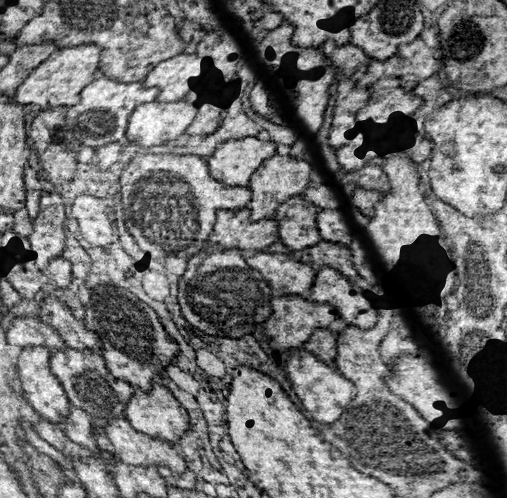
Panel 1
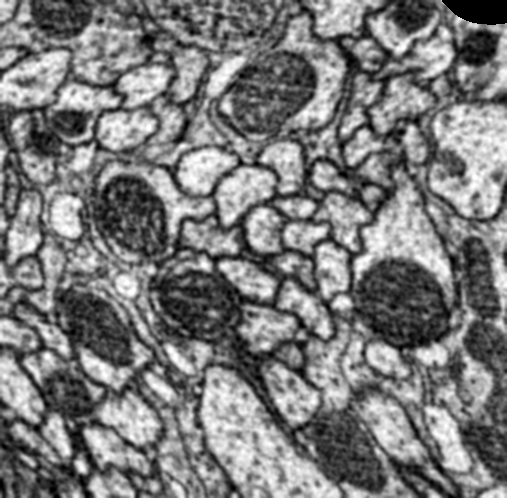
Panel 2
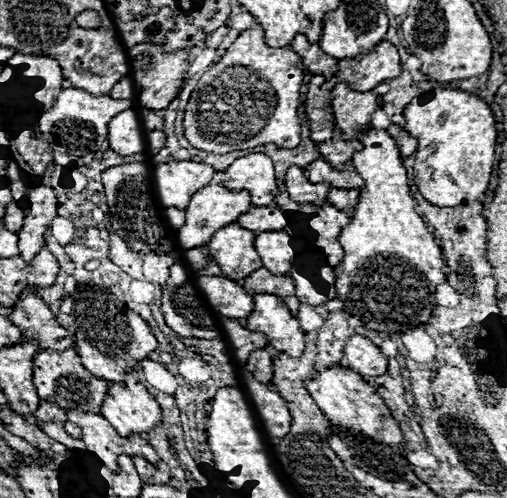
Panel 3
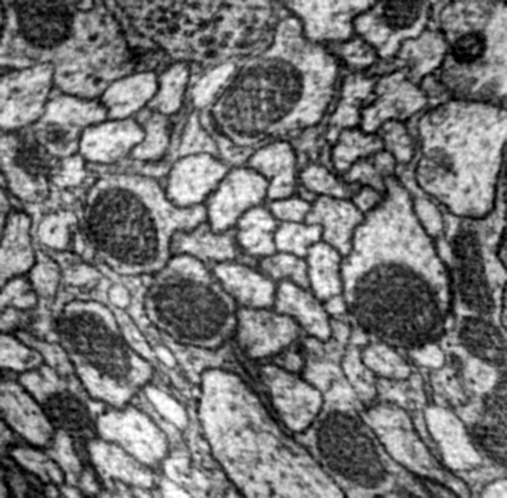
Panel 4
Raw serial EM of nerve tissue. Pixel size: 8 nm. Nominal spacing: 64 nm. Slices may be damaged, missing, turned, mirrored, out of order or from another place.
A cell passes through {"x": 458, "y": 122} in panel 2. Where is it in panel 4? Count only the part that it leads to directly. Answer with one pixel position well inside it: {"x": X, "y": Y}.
{"x": 463, "y": 141}

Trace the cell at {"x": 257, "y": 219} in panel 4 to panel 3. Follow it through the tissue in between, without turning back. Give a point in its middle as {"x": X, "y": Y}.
{"x": 232, "y": 249}

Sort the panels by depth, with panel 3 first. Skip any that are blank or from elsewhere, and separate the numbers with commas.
3, 1, 2, 4

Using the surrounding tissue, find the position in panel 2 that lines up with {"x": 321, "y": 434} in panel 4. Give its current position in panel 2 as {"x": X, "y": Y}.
{"x": 322, "y": 431}

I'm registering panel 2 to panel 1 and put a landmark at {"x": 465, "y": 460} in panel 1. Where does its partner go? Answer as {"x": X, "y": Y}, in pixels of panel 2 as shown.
{"x": 402, "y": 485}

